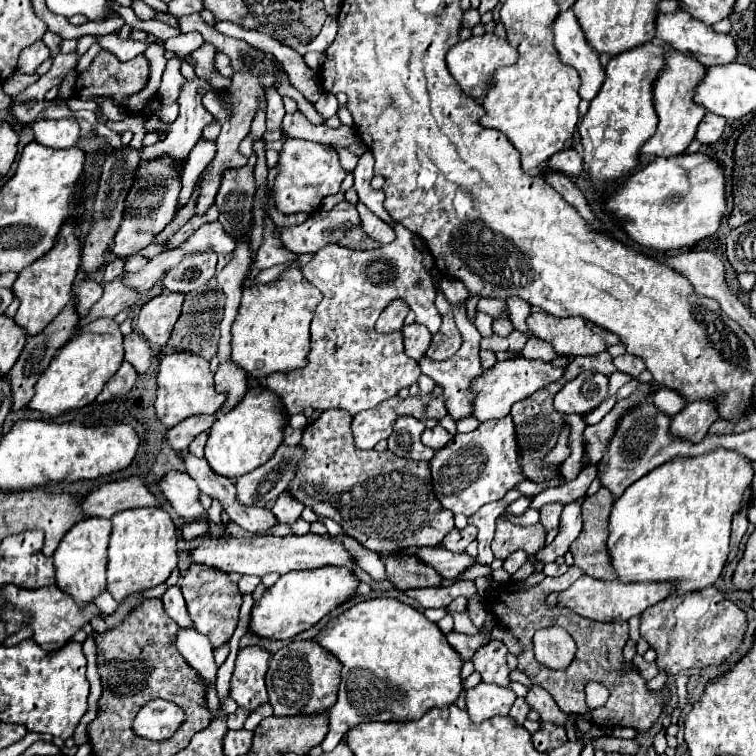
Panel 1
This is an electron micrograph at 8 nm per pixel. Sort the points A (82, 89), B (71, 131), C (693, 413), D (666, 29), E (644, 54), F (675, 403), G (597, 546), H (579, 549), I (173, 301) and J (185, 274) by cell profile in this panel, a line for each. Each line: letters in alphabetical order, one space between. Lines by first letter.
A
B
C
D
E
F
G H
I
J

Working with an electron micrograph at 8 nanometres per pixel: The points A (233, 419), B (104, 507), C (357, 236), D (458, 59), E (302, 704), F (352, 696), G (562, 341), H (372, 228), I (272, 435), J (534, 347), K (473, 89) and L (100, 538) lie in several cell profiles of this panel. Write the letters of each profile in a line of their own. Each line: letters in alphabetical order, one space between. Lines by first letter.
A I
B
C
D K
E
F
G
H
J
L

